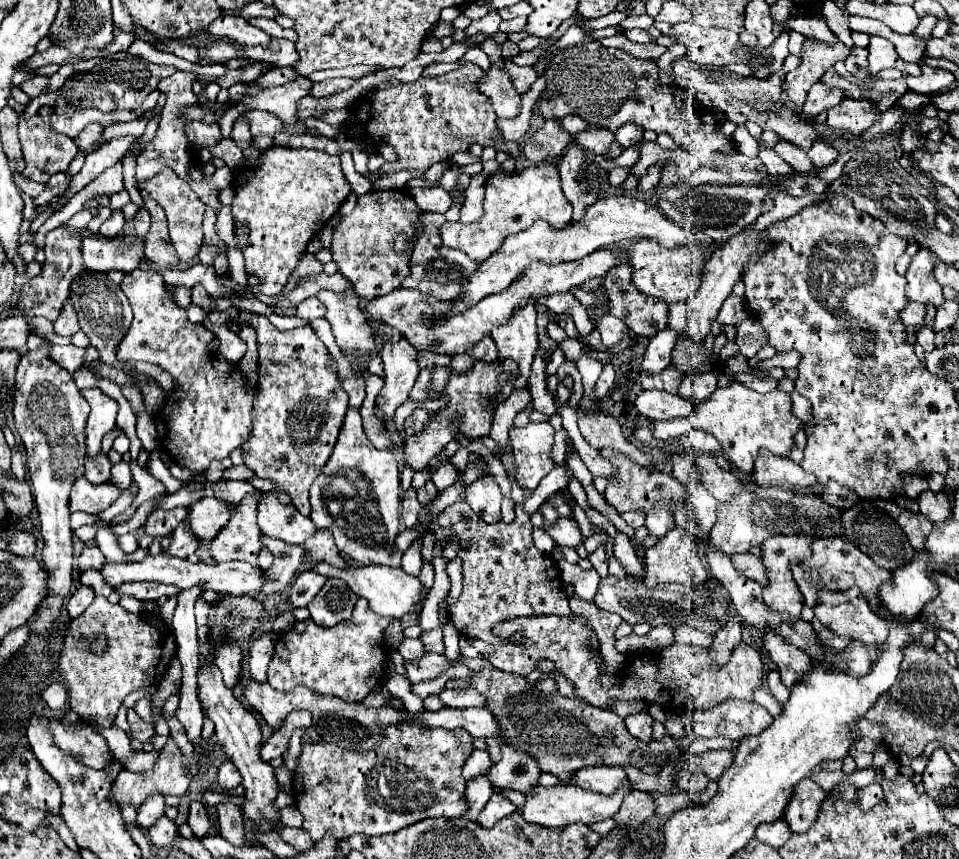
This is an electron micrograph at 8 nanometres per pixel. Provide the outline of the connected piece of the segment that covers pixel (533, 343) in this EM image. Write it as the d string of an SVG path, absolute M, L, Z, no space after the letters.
M529 300L519 312L515 312L515 316L507 324L491 332L491 338L497 346L497 360L513 360L519 366L519 376L513 380L515 390L527 388L529 384L531 364L539 348L535 318L535 302Z

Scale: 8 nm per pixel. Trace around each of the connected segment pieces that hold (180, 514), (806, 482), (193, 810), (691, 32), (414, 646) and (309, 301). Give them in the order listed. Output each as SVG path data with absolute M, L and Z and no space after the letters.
M185 508L153 510L145 524L145 532L151 536L169 536L185 516L187 516Z
M761 450L759 458L755 460L755 470L751 474L751 480L757 486L765 486L765 488L775 486L775 488L783 488L783 490L809 488L817 482L817 478L813 474L805 472L793 460L769 454L767 450Z
M191 802L187 822L189 822L189 826L191 826L191 830L193 830L193 834L197 838L203 838L211 828L211 820L209 820L207 808L201 802Z
M681 22L671 28L671 38L687 48L690 60L705 66L727 66L743 62L733 52L739 48L739 36L727 30L703 30L693 22Z
M403 638L401 644L399 644L399 648L397 648L397 652L399 652L405 660L413 660L413 658L419 658L425 650L423 650L423 644L421 644L419 638L417 638L417 640Z
M316 297L307 298L301 302L296 310L296 316L309 322L318 318L325 318L326 309Z

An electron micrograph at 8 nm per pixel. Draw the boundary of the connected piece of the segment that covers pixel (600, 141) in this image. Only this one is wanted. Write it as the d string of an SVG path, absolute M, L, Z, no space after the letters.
M583 130L579 134L573 136L573 142L577 142L581 148L585 150L591 150L599 156L605 156L605 158L611 158L609 156L609 146L615 144L615 134L609 132L609 130Z

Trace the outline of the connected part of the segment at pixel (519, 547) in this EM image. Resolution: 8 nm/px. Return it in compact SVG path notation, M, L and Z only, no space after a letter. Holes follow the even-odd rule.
M563 466L551 470L541 480L537 490L533 490L533 494L527 496L523 504L515 506L517 516L511 524L481 522L481 518L477 518L467 502L455 502L453 506L447 506L445 512L439 514L439 518L429 526L429 530L433 530L437 534L437 540L441 540L443 544L451 540L451 534L457 534L461 538L459 556L463 558L463 592L457 604L451 606L449 616L463 636L471 640L481 638L493 646L499 646L501 640L491 634L491 628L499 622L535 614L571 616L569 600L561 594L563 582L559 566L555 560L535 548L531 540L533 526L529 522L529 514L539 510L539 506L545 502L545 496L567 488L571 478L573 472L565 470ZM465 546L469 546L469 552L463 552Z

